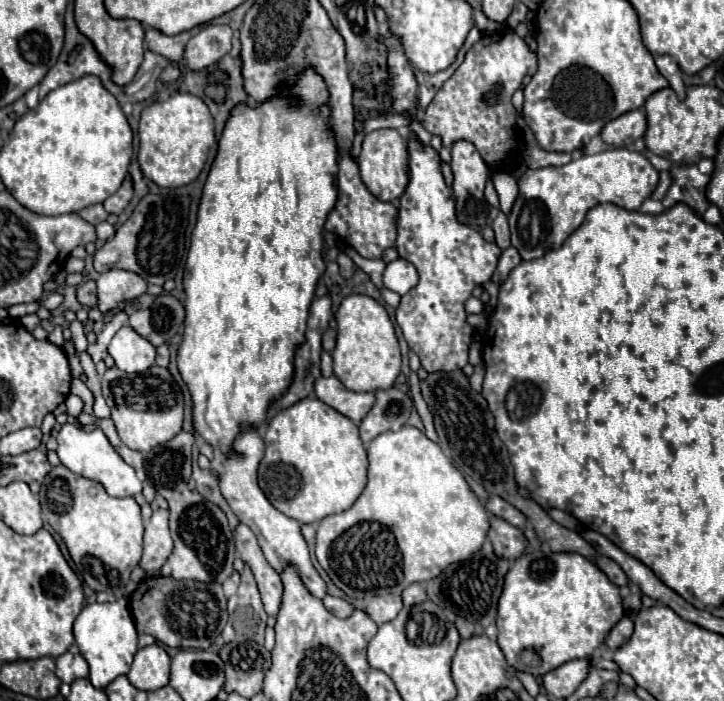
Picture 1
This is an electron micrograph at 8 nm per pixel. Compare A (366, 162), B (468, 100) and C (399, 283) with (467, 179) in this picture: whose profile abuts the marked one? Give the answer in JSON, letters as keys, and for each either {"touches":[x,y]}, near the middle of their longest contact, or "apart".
{"A":"apart","B":{"touches":[475,148]},"C":"apart"}

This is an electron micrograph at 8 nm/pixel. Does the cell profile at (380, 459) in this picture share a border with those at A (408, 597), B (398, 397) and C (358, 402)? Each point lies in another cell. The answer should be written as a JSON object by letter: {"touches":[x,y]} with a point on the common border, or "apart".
{"A":{"touches":[411,584]},"B":{"touches":[387,430]},"C":"apart"}

